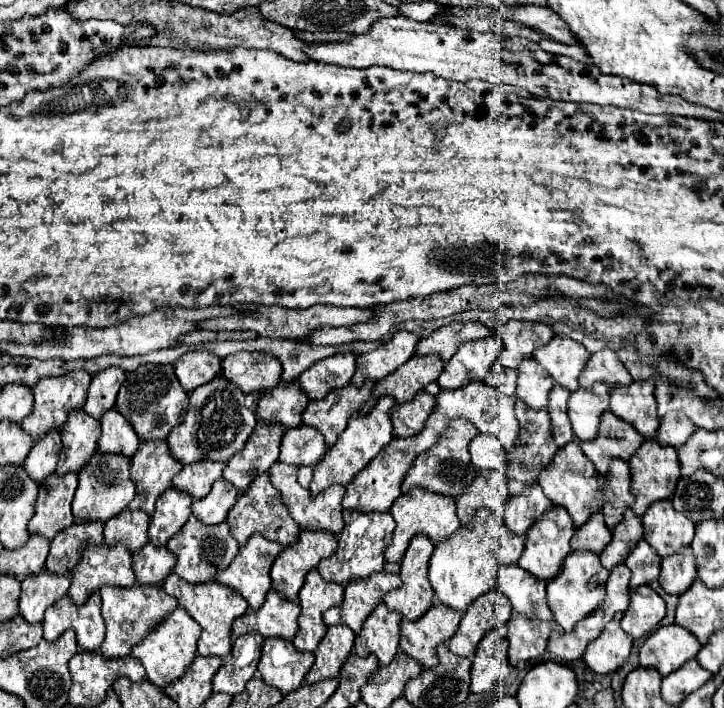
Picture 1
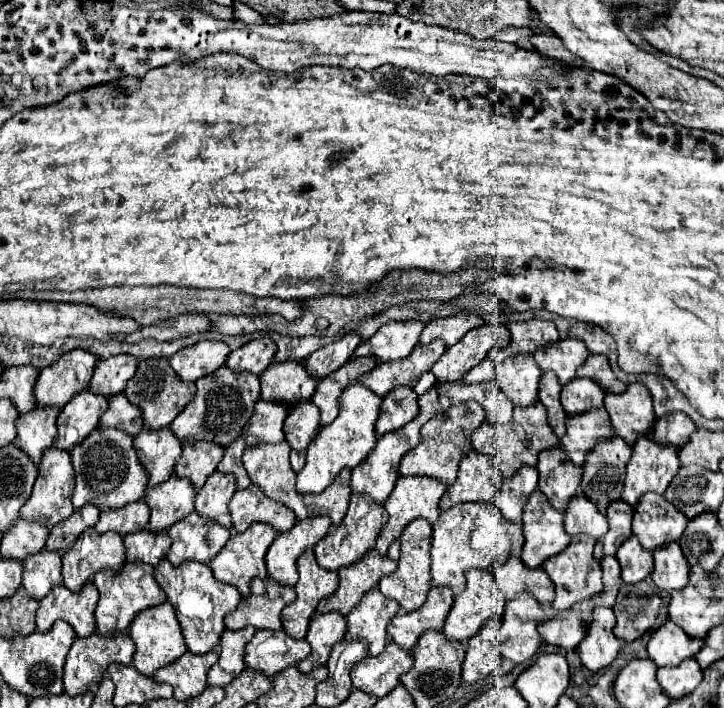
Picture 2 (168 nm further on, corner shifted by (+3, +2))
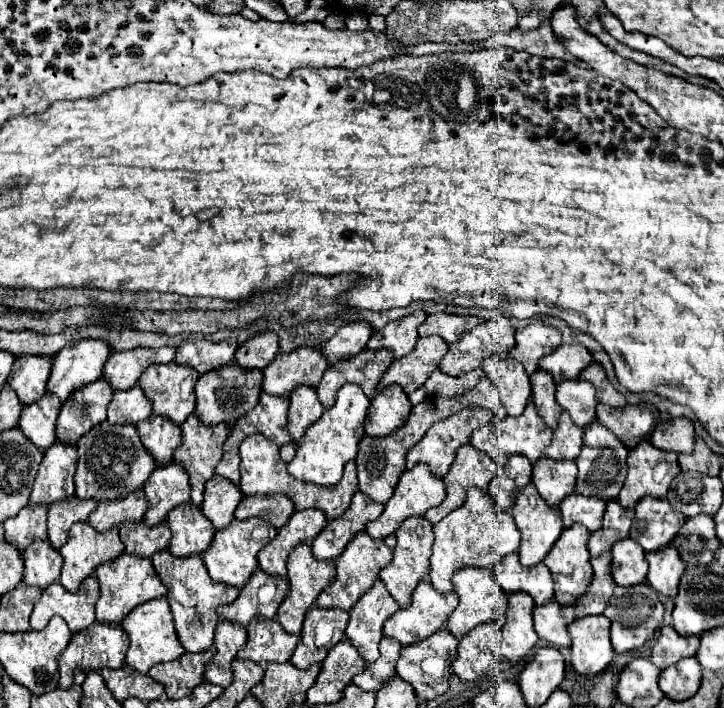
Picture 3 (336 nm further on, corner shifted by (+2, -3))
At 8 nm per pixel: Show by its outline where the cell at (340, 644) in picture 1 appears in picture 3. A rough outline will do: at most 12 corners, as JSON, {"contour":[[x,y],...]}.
{"contour":[[306,612],[290,662],[308,668],[322,662],[344,638],[348,612]]}

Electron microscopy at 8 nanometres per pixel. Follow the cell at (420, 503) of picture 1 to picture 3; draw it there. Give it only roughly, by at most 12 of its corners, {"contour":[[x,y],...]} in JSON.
{"contour":[[418,462],[400,476],[384,512],[366,524],[374,540],[422,516],[446,496],[442,478]]}

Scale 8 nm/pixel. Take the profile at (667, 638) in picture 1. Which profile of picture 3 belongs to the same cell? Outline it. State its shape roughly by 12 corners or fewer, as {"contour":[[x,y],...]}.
{"contour":[[664,626],[650,660],[658,668],[696,656],[698,636]]}

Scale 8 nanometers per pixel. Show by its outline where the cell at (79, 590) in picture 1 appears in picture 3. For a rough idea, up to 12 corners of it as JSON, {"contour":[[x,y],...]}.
{"contour":[[70,528],[60,584],[76,590],[98,564],[118,558],[118,528]]}

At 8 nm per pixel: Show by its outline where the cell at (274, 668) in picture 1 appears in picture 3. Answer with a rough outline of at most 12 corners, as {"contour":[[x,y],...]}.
{"contour":[[254,618],[236,656],[288,662],[300,640],[276,620]]}

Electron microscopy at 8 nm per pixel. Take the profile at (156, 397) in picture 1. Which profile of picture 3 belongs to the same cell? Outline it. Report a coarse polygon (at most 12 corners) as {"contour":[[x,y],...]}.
{"contour":[[154,364],[140,386],[154,412],[182,424],[194,412],[198,372]]}

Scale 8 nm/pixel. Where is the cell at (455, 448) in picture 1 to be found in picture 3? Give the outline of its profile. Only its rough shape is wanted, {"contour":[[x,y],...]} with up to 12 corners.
{"contour":[[488,408],[432,424],[408,450],[408,468],[426,462],[442,478],[456,450],[492,420]]}

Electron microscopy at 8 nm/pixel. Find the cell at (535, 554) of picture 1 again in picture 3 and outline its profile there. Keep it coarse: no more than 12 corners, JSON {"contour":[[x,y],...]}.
{"contour":[[534,484],[518,490],[512,518],[522,534],[520,562],[544,560],[558,536],[558,506]]}

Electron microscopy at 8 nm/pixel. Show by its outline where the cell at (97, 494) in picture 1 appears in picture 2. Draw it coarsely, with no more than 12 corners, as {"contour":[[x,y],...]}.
{"contour":[[123,431],[71,451],[77,511],[121,509],[147,475]]}

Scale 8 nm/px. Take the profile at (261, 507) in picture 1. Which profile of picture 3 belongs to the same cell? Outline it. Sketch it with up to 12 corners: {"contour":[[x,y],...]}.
{"contour":[[244,496],[236,518],[258,516],[282,528],[294,514],[288,496]]}

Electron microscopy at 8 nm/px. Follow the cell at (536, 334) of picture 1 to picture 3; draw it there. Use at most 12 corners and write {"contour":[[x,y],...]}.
{"contour":[[532,322],[516,332],[510,358],[526,374],[554,352],[560,330]]}

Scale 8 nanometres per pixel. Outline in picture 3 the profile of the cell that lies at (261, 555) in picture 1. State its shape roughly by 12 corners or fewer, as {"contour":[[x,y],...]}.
{"contour":[[258,518],[216,530],[202,560],[242,588],[276,528]]}

